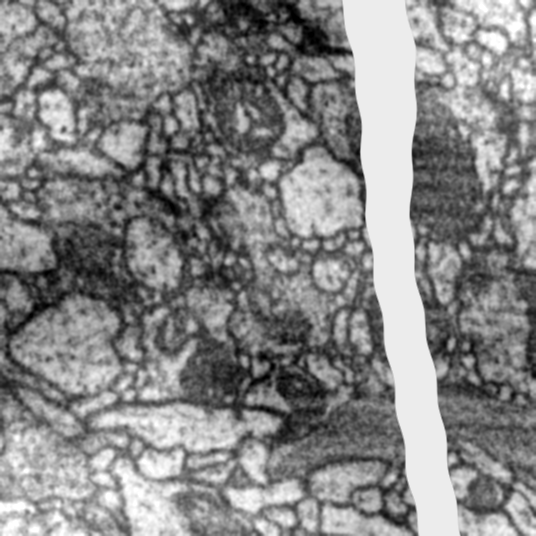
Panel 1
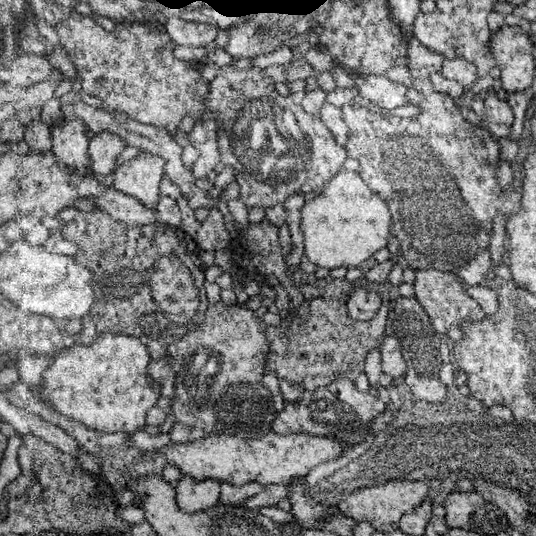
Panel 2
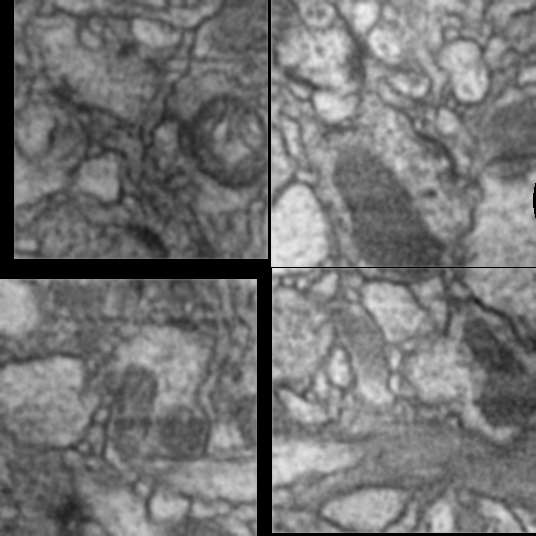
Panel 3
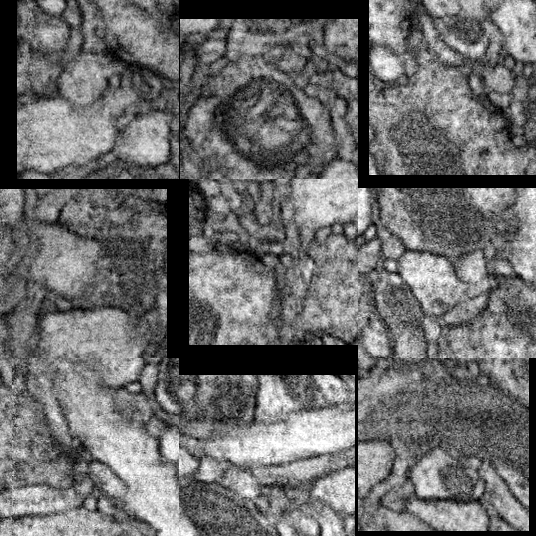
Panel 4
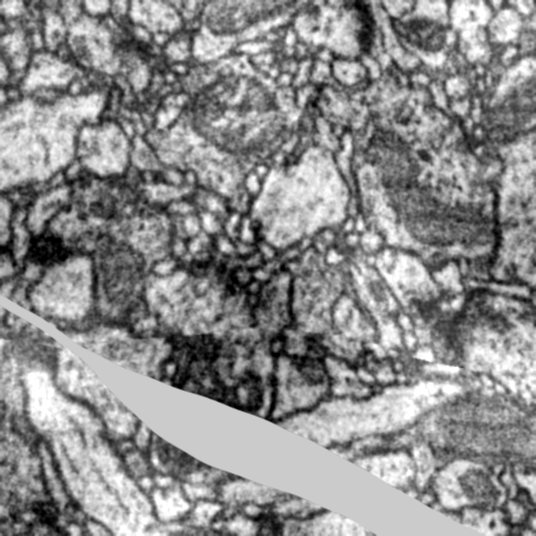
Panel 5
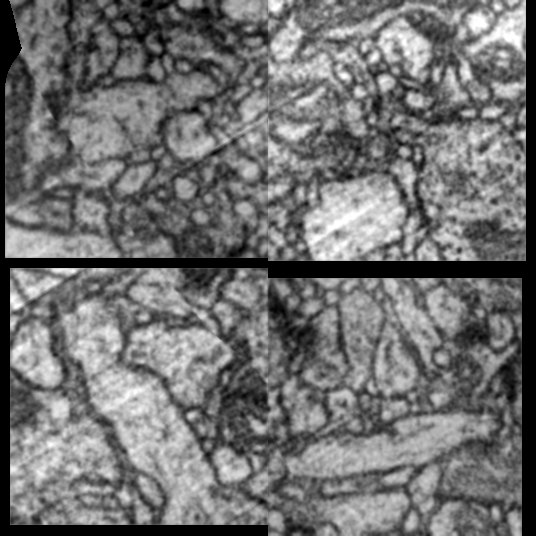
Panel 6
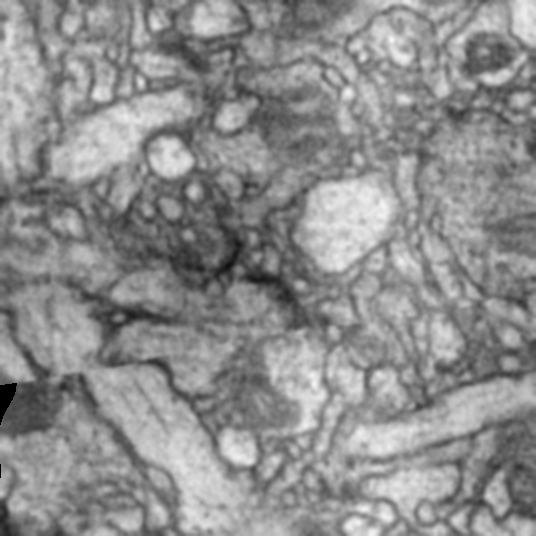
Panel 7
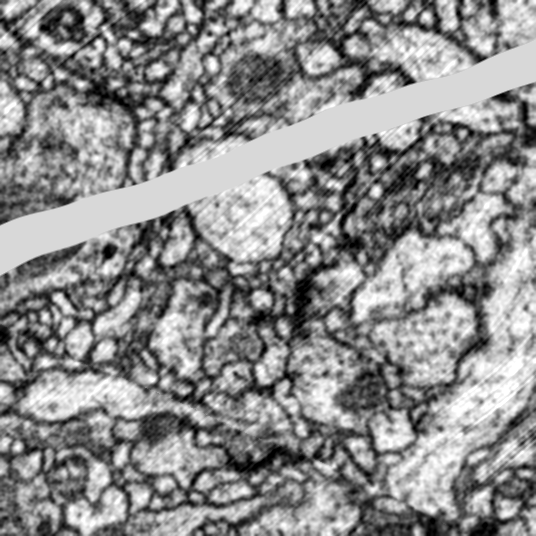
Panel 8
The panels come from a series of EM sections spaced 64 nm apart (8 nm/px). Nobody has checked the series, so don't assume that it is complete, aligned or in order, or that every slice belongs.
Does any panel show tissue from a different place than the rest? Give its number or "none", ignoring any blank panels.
none

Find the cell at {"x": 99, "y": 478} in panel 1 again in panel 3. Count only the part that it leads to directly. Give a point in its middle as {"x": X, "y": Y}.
{"x": 91, "y": 530}

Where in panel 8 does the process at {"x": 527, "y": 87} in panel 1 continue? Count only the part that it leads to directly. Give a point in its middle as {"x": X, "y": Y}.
{"x": 36, "y": 69}

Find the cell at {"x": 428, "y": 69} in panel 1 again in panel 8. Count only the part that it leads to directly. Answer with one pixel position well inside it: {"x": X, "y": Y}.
{"x": 157, "y": 71}

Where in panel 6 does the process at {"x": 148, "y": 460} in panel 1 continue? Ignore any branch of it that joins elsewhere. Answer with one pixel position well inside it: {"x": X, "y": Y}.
{"x": 233, "y": 467}

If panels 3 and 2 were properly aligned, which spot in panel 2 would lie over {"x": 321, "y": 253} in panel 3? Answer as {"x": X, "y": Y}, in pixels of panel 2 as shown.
{"x": 370, "y": 242}

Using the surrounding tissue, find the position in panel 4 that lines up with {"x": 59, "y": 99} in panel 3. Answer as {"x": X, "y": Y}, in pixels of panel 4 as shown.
{"x": 110, "y": 59}

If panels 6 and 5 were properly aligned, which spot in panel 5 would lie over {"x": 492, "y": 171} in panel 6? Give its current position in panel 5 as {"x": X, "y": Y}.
{"x": 424, "y": 144}

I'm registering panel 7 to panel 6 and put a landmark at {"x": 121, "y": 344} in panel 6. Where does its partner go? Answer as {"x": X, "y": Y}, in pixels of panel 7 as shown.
{"x": 96, "y": 346}

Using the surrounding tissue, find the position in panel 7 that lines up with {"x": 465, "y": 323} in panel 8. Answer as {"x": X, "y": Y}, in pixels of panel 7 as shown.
{"x": 130, "y": 341}

